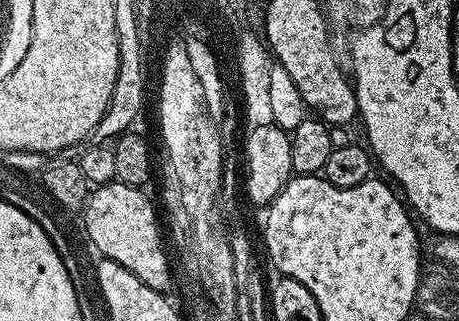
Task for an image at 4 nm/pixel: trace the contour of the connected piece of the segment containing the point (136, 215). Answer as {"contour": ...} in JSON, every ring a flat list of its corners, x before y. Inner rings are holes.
{"contour":[[118,180,94,187,81,210,83,226,87,229,88,240,103,253,106,261,121,264,121,268,133,272,133,276,149,288,167,292,171,286,171,262,159,235,155,206,143,193,140,187,127,186]]}

